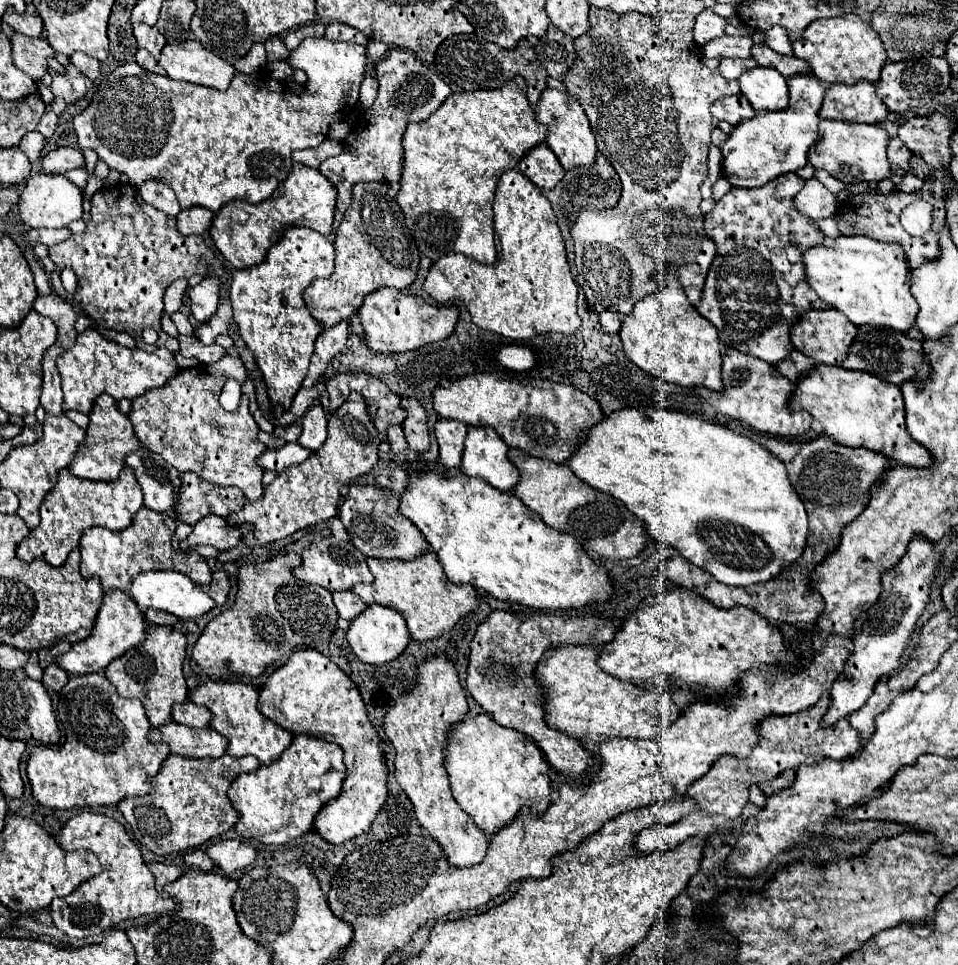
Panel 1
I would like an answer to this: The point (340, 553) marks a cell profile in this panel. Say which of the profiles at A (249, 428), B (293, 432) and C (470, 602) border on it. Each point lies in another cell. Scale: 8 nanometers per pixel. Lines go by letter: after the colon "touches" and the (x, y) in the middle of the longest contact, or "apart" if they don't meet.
A: apart
B: apart
C: touches (370, 572)

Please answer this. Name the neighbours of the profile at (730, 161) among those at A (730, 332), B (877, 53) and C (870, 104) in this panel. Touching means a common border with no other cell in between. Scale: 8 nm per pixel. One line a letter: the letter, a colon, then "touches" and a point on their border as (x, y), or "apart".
A: touches (766, 183)
B: touches (819, 79)
C: touches (822, 103)

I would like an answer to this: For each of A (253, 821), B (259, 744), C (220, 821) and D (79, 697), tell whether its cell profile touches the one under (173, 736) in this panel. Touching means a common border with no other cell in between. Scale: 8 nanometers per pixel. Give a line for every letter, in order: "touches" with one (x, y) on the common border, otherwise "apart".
A: apart
B: touches (221, 734)
C: touches (198, 758)
D: touches (168, 746)

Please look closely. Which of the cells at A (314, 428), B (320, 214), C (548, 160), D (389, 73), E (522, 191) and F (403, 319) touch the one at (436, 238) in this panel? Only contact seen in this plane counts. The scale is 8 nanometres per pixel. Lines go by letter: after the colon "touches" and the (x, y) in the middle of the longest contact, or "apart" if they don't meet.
A: apart
B: apart
C: touches (528, 151)
D: touches (416, 121)
E: touches (493, 229)
F: apart

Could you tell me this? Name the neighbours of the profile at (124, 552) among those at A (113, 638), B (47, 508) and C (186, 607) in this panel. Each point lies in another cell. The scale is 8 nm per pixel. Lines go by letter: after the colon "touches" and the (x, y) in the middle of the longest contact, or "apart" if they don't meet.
A: touches (117, 589)
B: touches (109, 528)
C: touches (166, 569)

